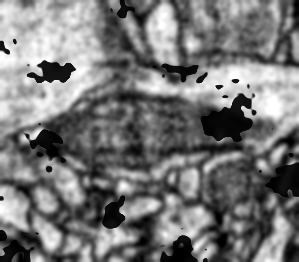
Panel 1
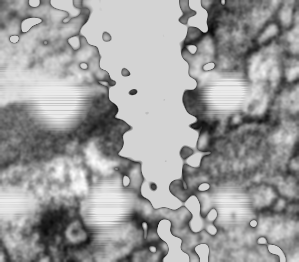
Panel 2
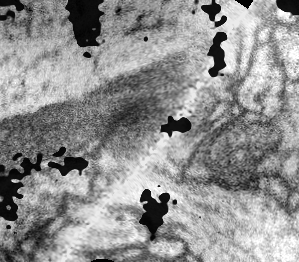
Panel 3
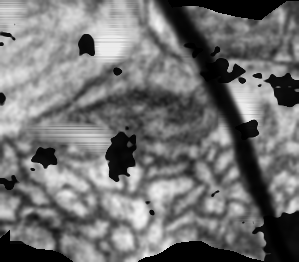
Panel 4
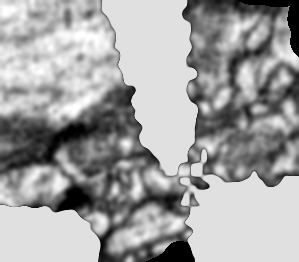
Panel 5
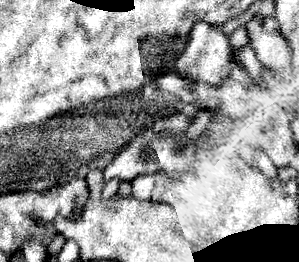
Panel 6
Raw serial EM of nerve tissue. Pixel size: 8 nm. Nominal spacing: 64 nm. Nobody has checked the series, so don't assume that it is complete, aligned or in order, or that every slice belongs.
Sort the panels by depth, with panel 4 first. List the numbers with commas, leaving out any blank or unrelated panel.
4, 1, 5, 2, 3, 6

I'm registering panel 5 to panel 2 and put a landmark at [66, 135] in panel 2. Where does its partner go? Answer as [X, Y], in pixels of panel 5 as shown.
[48, 144]

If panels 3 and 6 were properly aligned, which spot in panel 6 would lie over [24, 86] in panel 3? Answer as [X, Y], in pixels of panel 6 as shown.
[17, 97]

